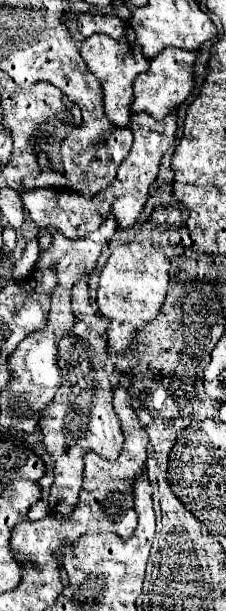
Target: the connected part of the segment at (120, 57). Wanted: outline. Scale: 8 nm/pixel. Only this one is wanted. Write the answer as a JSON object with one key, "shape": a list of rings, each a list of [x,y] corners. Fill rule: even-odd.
{"shape":[[[128,27],[126,37],[122,37],[122,41],[112,41],[110,37],[104,35],[94,35],[84,39],[82,47],[80,47],[80,55],[88,65],[88,71],[100,81],[102,87],[102,95],[104,95],[104,113],[108,117],[108,121],[112,123],[114,129],[122,129],[130,123],[130,89],[134,79],[144,73],[148,69],[150,63],[146,63],[146,57],[142,55],[142,51],[138,49],[138,43],[134,41],[134,33]]]}

